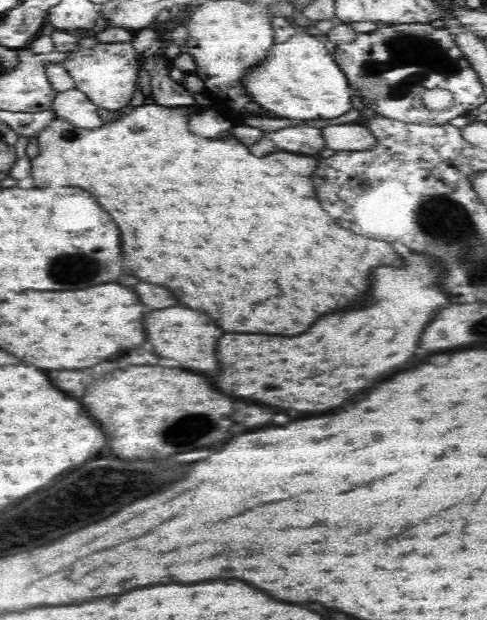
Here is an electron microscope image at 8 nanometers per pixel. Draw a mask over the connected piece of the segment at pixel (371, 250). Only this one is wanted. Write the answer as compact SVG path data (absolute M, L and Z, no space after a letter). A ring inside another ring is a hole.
M155 103L142 104L95 131L55 118L36 135L39 154L29 158L33 165L30 175L37 187L55 181L59 187L81 187L95 195L121 227L123 273L167 287L183 305L203 311L211 323L227 333L301 335L319 315L363 303L375 267L403 267L398 246L345 231L323 211L311 185L313 171L319 165L313 157L291 153L255 157L231 135L219 139L197 137L187 131L191 114L195 113L190 107L169 109ZM191 275L199 275L199 279L203 275L205 279L197 281ZM241 313L247 315L245 323L241 323Z

